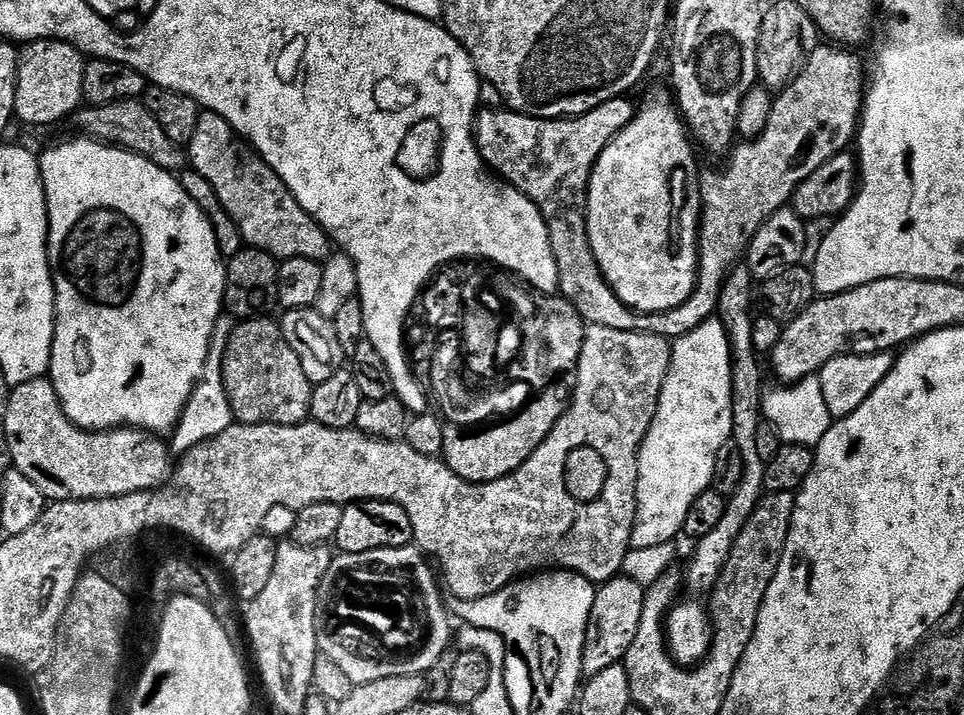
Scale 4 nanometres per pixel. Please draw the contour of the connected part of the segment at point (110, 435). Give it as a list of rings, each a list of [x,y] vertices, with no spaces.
[[[47,377],[13,387],[2,429],[13,469],[22,472],[53,503],[155,491],[171,479],[170,452],[159,437],[143,429],[123,427],[93,432],[77,427],[63,412]]]

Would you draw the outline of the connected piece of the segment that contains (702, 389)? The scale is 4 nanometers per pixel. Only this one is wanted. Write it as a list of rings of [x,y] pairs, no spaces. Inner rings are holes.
[[[713,316],[703,321],[692,331],[677,337],[671,345],[671,362],[663,380],[659,404],[639,450],[635,488],[636,522],[632,528],[631,543],[635,548],[651,548],[675,541],[679,537],[684,529],[688,510],[713,485],[718,456],[732,435],[732,357],[728,334],[720,318]]]

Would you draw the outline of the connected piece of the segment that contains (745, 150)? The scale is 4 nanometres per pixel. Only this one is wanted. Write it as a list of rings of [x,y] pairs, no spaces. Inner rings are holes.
[[[820,46],[814,49],[804,68],[775,97],[777,100],[764,124],[764,133],[741,148],[733,147],[725,172],[701,173],[699,262],[720,260],[729,270],[735,267],[752,236],[768,221],[770,214],[785,207],[800,184],[828,159],[843,153],[851,140],[853,143],[857,139],[865,88],[865,81],[860,81],[858,61],[850,61],[847,68],[834,53],[823,52]]]

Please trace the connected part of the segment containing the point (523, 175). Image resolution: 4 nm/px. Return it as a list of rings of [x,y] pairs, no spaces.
[[[627,97],[612,99],[585,115],[560,120],[535,119],[508,108],[484,108],[477,113],[474,122],[475,147],[491,171],[498,172],[507,185],[518,189],[531,201],[556,198],[556,192],[562,196],[562,190],[572,190],[578,182],[590,180],[604,149],[635,118],[636,106],[630,101]]]

